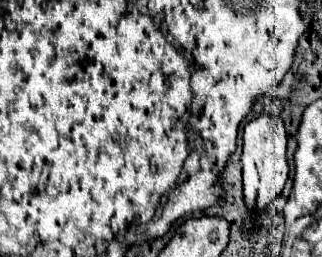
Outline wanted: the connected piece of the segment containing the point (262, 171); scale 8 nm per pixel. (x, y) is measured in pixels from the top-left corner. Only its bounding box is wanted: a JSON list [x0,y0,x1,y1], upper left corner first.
[242,112,288,210]

